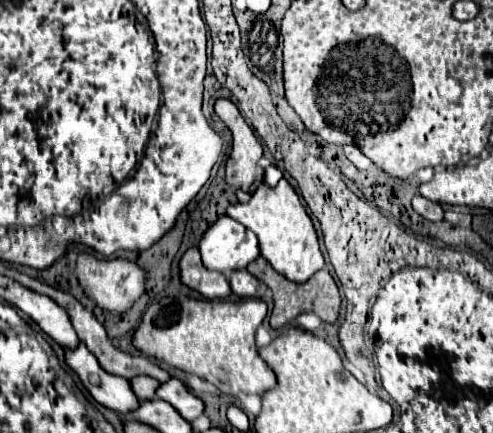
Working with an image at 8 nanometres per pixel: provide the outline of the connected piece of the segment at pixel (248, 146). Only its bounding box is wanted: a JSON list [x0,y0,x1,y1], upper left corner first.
[214,98,264,192]

